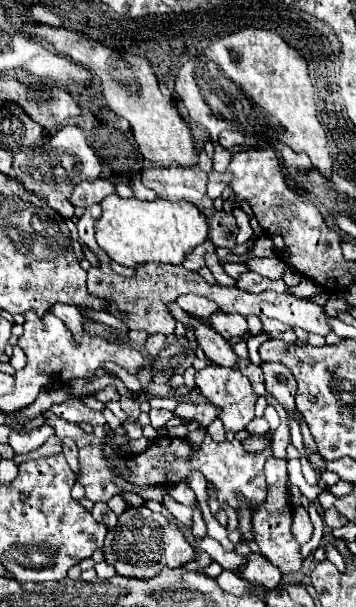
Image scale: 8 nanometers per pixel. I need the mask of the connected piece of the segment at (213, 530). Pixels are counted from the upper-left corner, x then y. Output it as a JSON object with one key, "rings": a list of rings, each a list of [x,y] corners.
{"rings":[[[201,495],[197,497],[197,501],[199,501],[201,509],[203,509],[203,517],[205,517],[205,523],[207,523],[207,533],[209,533],[213,539],[217,539],[217,541],[223,545],[225,551],[233,551],[233,543],[227,539],[227,529],[221,527],[219,521],[211,515],[211,511],[209,511],[205,499],[201,499]]]}

